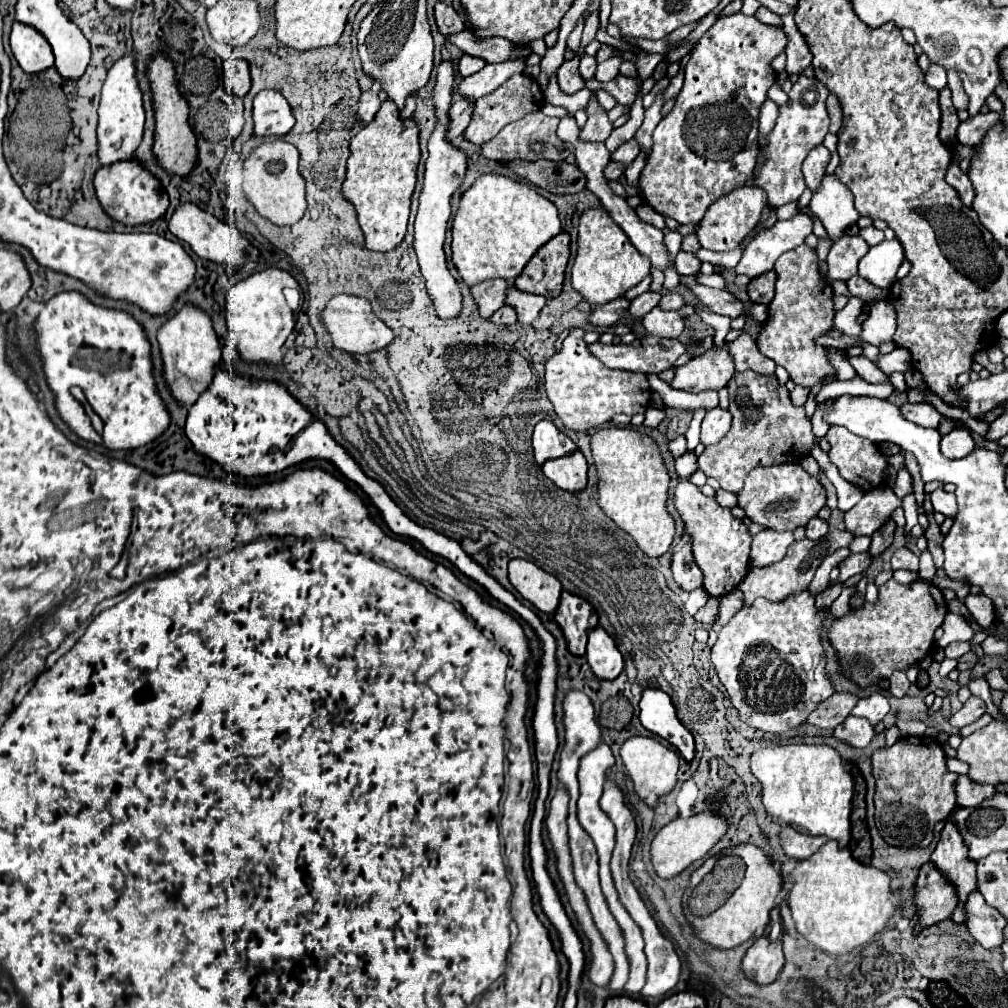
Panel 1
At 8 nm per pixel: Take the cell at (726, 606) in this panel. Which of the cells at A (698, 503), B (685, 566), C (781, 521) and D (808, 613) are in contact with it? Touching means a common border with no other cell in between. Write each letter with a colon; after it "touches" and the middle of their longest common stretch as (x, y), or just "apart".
A: touches (728, 592)
B: apart
C: apart
D: touches (731, 618)

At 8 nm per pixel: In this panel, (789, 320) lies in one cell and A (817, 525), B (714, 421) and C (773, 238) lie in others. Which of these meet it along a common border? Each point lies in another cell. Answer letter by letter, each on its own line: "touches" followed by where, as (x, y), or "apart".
A: apart
B: apart
C: touches (785, 252)

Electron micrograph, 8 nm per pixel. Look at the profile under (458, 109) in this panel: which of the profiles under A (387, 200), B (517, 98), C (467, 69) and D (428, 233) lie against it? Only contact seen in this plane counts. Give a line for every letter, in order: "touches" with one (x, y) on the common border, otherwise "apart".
A: apart
B: touches (470, 119)
C: apart
D: touches (447, 125)

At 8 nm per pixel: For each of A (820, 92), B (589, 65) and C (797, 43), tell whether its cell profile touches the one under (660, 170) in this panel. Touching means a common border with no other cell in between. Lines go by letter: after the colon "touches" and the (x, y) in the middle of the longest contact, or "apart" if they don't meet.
A: touches (758, 146)
B: apart
C: touches (786, 38)

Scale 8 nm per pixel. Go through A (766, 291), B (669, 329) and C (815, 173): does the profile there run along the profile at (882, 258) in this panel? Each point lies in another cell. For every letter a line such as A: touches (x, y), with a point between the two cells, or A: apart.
A: apart
B: apart
C: apart

